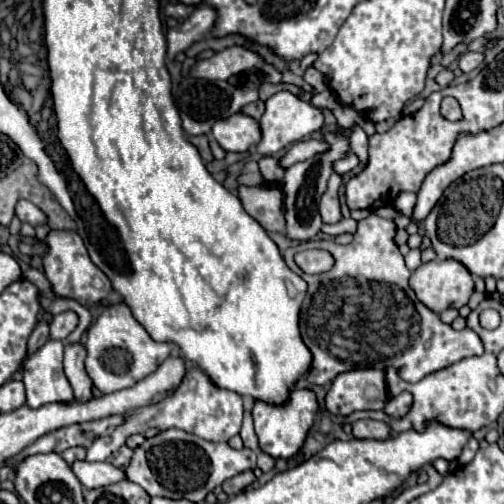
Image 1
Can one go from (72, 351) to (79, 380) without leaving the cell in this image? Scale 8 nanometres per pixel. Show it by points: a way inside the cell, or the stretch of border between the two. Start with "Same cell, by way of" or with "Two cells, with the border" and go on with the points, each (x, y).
Same cell, by way of (73, 369)

